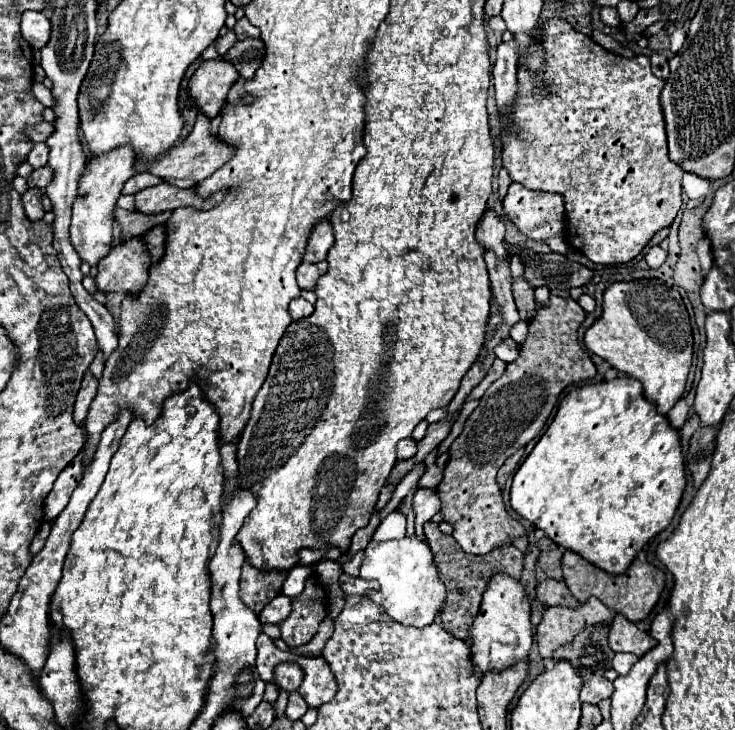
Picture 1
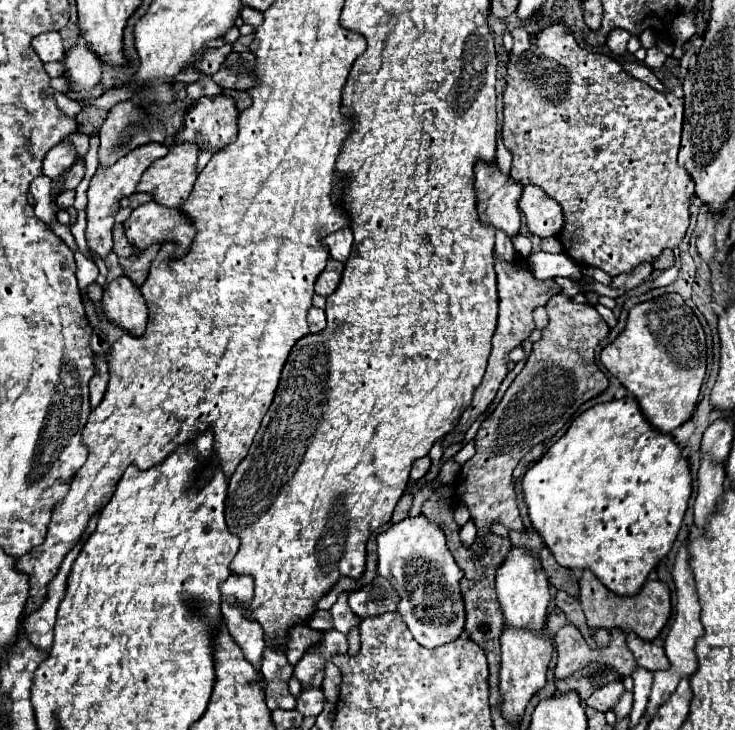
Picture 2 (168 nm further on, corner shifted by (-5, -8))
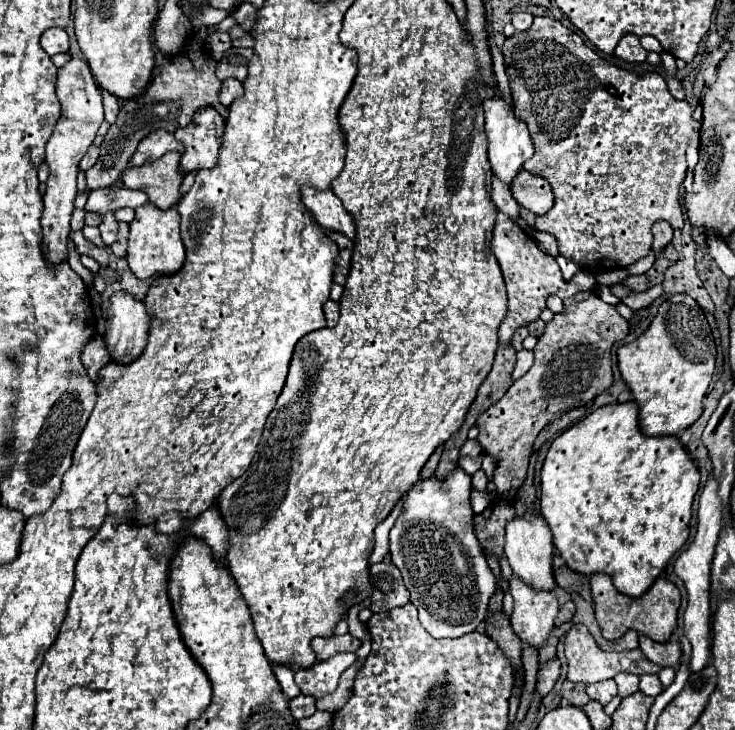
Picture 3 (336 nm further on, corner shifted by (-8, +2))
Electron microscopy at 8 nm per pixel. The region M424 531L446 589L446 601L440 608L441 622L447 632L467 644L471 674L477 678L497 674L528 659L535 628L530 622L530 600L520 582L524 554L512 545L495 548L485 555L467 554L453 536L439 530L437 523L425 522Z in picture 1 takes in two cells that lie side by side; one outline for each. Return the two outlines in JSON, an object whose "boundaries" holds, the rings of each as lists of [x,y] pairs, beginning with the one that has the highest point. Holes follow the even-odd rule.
{"boundaries":[[[[433,521],[424,523],[425,541],[432,552],[438,576],[446,589],[446,601],[440,608],[443,628],[455,638],[464,640],[468,637],[468,629],[479,613],[483,593],[490,584],[490,580],[497,575],[504,575],[514,580],[520,580],[524,570],[524,554],[515,546],[502,546],[485,555],[467,554],[457,544],[453,536],[444,534]]],[[[497,575],[485,589],[479,613],[468,629],[468,637],[464,639],[468,646],[471,674],[477,678],[497,674],[528,659],[528,652],[534,644],[534,635],[535,628],[530,622],[530,600],[525,595],[520,580]]]]}

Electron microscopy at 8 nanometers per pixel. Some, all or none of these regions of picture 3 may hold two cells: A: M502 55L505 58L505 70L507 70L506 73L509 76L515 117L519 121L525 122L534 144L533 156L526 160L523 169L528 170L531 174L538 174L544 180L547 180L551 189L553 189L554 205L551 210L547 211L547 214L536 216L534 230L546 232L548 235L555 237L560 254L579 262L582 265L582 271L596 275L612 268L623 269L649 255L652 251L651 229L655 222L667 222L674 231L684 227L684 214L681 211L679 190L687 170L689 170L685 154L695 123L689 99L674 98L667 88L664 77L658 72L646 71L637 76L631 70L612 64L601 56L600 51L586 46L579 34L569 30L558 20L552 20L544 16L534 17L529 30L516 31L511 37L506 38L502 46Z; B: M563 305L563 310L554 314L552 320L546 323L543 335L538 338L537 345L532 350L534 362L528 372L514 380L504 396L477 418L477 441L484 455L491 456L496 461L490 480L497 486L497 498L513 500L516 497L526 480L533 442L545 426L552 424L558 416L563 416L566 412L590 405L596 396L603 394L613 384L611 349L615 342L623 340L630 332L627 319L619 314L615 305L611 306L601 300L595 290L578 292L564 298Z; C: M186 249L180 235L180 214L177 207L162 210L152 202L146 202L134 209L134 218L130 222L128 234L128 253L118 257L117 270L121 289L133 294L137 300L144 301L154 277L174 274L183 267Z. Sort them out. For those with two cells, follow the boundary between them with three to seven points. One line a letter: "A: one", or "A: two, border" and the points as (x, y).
A: one
B: one
C: two, border (126, 257), (127, 264), (137, 276), (141, 278), (153, 277)

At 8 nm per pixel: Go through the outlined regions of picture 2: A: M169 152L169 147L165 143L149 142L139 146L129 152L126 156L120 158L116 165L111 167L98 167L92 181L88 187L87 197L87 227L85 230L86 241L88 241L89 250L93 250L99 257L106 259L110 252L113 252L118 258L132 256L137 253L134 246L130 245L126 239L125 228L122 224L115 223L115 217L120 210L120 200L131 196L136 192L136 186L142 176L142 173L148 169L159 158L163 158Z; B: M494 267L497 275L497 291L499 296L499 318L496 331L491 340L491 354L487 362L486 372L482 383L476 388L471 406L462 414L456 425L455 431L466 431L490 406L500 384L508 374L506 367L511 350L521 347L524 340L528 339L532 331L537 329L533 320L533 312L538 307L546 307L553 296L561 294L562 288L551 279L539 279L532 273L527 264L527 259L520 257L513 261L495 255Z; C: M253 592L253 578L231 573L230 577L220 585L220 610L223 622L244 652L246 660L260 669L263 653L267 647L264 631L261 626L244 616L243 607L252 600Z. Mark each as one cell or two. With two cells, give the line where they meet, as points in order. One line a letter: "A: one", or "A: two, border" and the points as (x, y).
A: two, border (114, 222), (112, 226), (111, 251)
B: one
C: one

